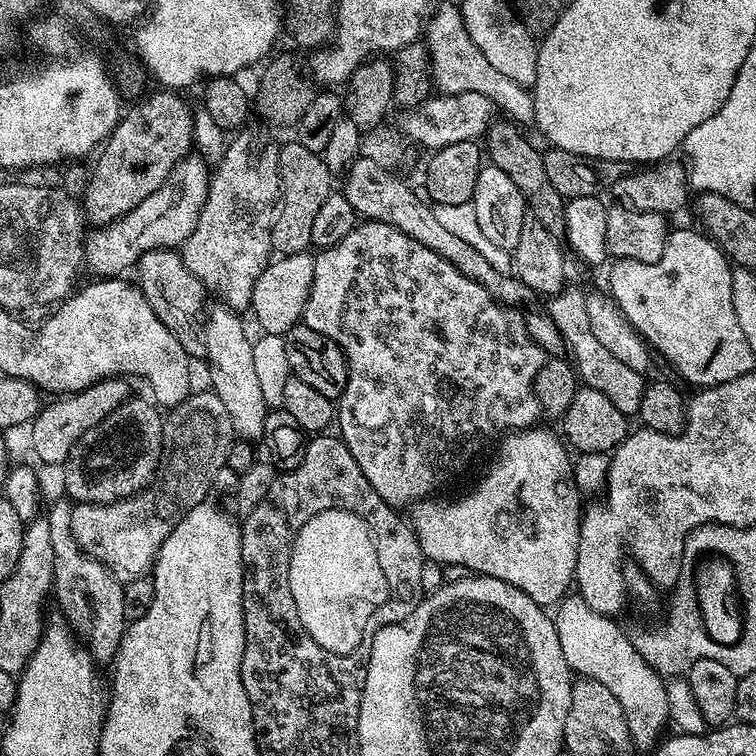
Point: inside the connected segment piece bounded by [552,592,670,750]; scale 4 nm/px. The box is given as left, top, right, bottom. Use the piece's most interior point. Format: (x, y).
(595, 647)

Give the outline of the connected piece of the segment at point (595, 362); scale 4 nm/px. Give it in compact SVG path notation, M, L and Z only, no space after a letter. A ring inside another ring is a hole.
M566 286L561 292L556 293L547 301L546 311L548 317L558 326L560 336L564 339L564 348L570 357L570 362L576 370L579 383L586 388L598 390L598 394L606 394L622 414L632 418L640 411L640 403L644 394L644 385L646 383L645 373L638 370L630 370L598 338L594 335L594 330L590 330L590 318L586 315L586 295L583 291L572 286Z

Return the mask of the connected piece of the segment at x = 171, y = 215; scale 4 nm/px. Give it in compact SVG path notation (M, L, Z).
M189 154L177 162L166 182L154 190L134 210L130 210L120 220L89 231L82 245L82 260L96 278L116 278L128 267L136 266L139 259L155 248L175 249L194 234L202 206L208 197L210 167L199 154Z

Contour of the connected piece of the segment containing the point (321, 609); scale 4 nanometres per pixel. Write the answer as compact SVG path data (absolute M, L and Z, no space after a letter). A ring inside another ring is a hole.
M345 510L323 511L310 518L295 536L290 556L290 592L307 633L328 653L357 653L360 616L368 612L368 580L380 580L372 544L364 525Z

